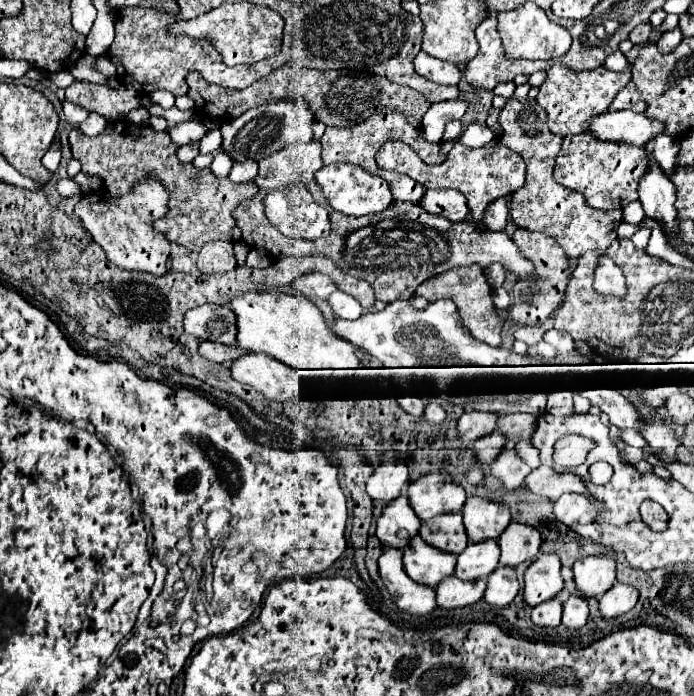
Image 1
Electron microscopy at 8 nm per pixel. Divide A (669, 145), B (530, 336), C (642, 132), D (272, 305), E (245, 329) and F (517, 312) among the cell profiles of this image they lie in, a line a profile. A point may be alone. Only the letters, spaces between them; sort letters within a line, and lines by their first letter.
A
B
C
D E
F

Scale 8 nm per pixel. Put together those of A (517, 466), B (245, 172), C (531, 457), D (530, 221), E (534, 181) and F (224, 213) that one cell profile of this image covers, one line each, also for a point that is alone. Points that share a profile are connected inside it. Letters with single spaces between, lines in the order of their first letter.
A
B
C
D E
F

